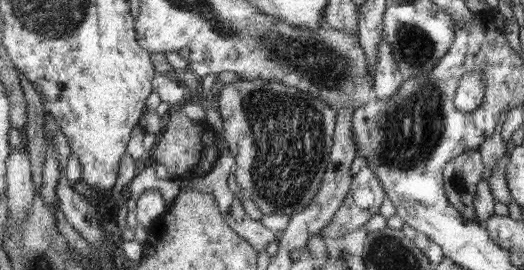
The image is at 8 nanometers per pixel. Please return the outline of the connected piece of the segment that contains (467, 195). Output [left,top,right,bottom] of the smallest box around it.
[443,149,484,221]

